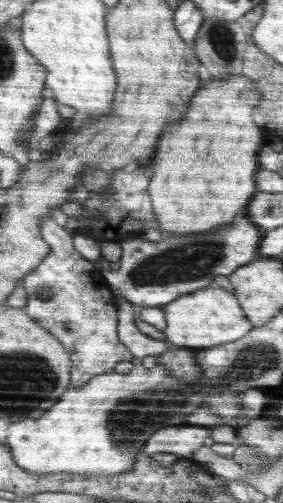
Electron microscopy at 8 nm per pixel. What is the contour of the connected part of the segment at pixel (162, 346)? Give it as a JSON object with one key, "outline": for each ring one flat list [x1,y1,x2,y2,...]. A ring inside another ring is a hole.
{"outline":[[117,295,117,301,123,302,123,308,120,315,120,342,128,348,130,352,137,355,137,358,145,356,157,356,169,350,171,347,166,341,159,341,140,332,136,328,134,307,129,302,124,302,125,297]]}

